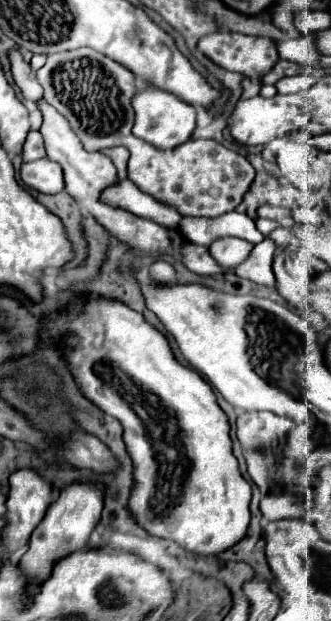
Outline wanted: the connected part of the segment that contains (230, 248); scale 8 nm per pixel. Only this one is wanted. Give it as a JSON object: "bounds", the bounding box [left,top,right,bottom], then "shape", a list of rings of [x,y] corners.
{"bounds":[210,237,254,272],"shape":[[[226,237],[216,240],[210,246],[210,254],[218,262],[220,268],[224,268],[226,272],[234,272],[236,266],[240,266],[242,262],[248,260],[252,248],[254,248],[254,244],[250,244],[242,238]]]}

